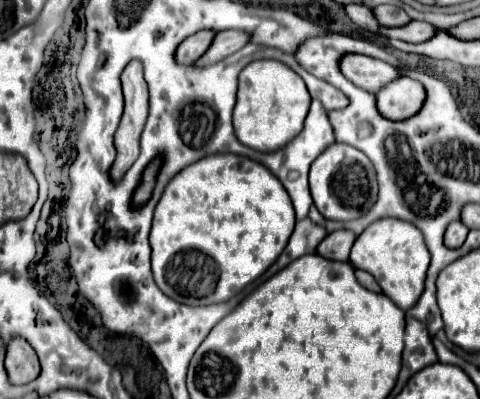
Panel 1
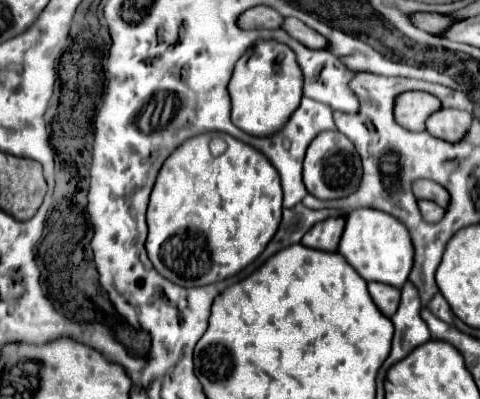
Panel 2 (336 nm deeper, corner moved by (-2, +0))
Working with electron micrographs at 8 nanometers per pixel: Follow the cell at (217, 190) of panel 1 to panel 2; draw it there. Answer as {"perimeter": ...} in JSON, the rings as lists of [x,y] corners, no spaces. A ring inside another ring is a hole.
{"perimeter":[[[198,134],[180,144],[158,172],[148,204],[148,258],[174,284],[214,284],[248,266],[272,240],[280,218],[282,186],[270,160],[230,134]]]}

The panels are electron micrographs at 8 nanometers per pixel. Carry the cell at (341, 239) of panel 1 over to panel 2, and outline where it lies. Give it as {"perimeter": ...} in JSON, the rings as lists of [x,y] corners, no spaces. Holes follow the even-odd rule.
{"perimeter":[[[330,216],[330,218],[314,224],[314,228],[310,228],[306,232],[306,236],[302,236],[302,244],[308,248],[334,252],[338,248],[342,232],[344,232],[344,218]]]}

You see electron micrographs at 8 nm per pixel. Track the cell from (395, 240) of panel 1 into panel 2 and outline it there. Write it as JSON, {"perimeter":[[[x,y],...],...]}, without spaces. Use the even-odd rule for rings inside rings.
{"perimeter":[[[358,208],[346,214],[346,224],[342,232],[342,240],[338,244],[338,252],[346,258],[346,262],[366,280],[366,282],[384,282],[396,288],[408,280],[412,262],[414,262],[414,248],[406,226],[394,216],[374,210],[374,208]]]}

